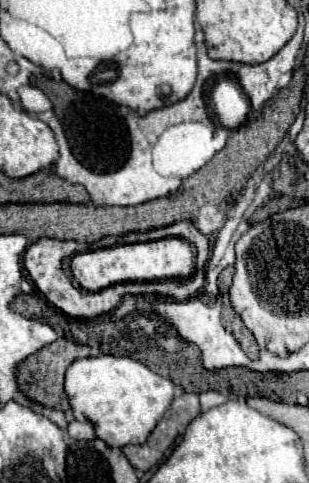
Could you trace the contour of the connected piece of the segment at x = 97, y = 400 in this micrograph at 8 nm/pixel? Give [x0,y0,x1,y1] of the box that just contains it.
[65,354,175,448]

